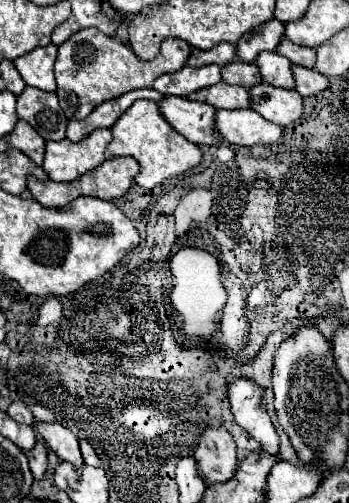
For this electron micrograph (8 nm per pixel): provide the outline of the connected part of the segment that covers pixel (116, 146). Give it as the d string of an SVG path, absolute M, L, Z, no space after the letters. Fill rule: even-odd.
M140 99L132 103L132 107L112 125L110 131L112 131L112 143L108 145L108 153L114 157L126 157L126 155L134 157L140 163L136 185L144 189L152 189L164 179L180 175L202 161L200 147L190 143L186 137L182 137L168 125L154 101Z

